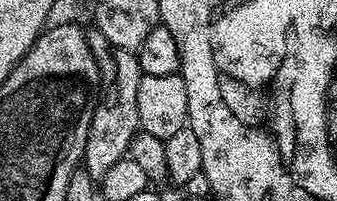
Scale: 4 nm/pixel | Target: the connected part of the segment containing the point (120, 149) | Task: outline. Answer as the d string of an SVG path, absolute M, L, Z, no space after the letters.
M94 29L87 31L87 40L99 66L99 78L105 94L95 105L89 125L89 137L85 137L81 167L91 180L102 181L105 173L109 173L109 169L113 169L113 165L117 165L117 161L121 161L130 152L133 137L140 130L137 117L137 85L144 74L139 68L139 56L135 51L121 51L112 47L110 41Z

